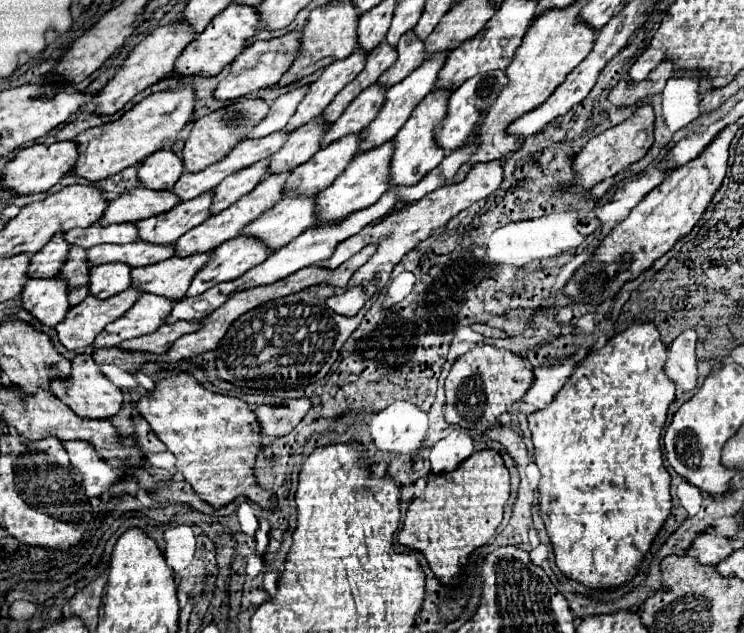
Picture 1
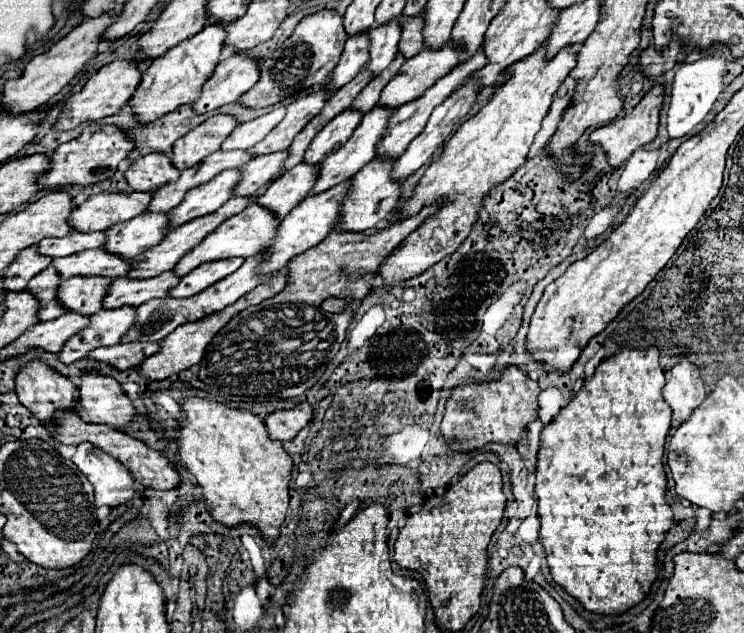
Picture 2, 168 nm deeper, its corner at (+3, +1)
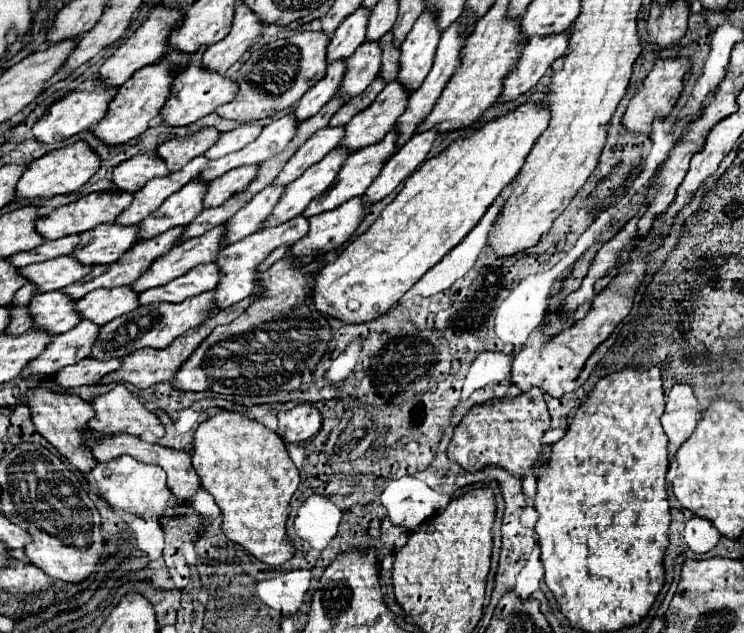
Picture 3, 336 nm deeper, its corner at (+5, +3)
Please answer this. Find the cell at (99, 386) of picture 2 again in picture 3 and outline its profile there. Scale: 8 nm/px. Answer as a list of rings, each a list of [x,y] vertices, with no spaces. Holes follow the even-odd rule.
[[[118,383],[114,389],[110,389],[104,395],[98,395],[92,399],[92,407],[96,415],[88,421],[88,429],[98,433],[130,433],[130,435],[142,435],[144,431],[152,431],[158,439],[164,437],[164,427],[160,419],[150,413],[138,397],[134,397],[122,383]]]

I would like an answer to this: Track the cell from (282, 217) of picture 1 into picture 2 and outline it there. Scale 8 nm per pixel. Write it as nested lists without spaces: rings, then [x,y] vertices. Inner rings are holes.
[[[252,203],[250,207],[246,207],[240,215],[234,215],[230,219],[226,219],[220,227],[216,227],[216,231],[212,231],[200,245],[196,245],[192,251],[188,251],[174,267],[174,273],[178,277],[188,275],[192,269],[196,269],[202,263],[208,261],[218,261],[218,259],[228,259],[228,257],[250,257],[256,255],[268,241],[272,241],[276,227],[280,225],[280,219],[276,219],[276,215],[272,215],[270,211],[266,211],[264,207]]]

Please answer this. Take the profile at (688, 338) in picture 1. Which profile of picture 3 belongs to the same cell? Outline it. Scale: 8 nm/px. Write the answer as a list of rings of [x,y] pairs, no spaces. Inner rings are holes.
[[[674,383],[674,387],[668,389],[666,395],[666,411],[662,415],[662,427],[664,433],[668,435],[670,443],[670,457],[674,457],[674,451],[678,445],[690,437],[694,431],[698,419],[702,417],[702,411],[698,409],[698,401],[694,397],[694,389],[688,383]]]

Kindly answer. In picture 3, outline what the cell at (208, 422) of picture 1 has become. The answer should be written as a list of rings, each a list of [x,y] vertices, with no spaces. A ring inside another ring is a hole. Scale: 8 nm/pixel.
[[[218,409],[198,425],[192,445],[192,467],[202,487],[222,511],[220,527],[224,535],[256,559],[272,567],[284,565],[294,553],[286,537],[286,519],[288,503],[300,483],[300,473],[288,457],[280,435],[248,419],[244,413]]]

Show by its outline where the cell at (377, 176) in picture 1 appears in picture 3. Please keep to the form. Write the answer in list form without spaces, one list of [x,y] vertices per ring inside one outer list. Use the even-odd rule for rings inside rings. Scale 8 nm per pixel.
[[[298,215],[290,221],[284,221],[282,225],[276,225],[276,227],[266,227],[266,229],[260,229],[258,233],[238,241],[238,243],[232,243],[232,245],[226,245],[226,249],[222,249],[218,253],[218,259],[216,263],[220,265],[222,269],[222,277],[218,281],[218,287],[216,287],[216,305],[220,309],[226,309],[238,301],[242,301],[244,297],[248,297],[250,293],[256,291],[256,273],[258,273],[258,265],[280,245],[294,245],[296,241],[300,241],[304,235],[308,233],[308,219],[304,215]]]

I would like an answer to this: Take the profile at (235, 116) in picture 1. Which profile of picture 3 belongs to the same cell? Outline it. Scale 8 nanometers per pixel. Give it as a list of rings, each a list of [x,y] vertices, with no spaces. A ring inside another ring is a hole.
[[[202,127],[194,135],[186,135],[186,137],[178,137],[162,143],[156,153],[164,159],[170,171],[178,171],[194,157],[206,153],[218,141],[218,137],[220,137],[218,129]]]

